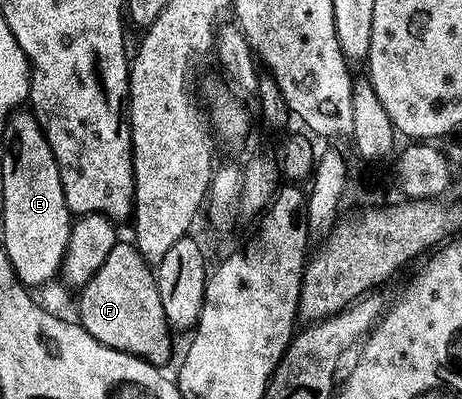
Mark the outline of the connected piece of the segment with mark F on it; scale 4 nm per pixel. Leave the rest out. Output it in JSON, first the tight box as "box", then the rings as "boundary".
{"box":[77,240,173,368],"boundary":[[[118,240],[115,248],[107,252],[107,260],[103,260],[99,272],[91,276],[88,284],[80,287],[79,294],[81,299],[77,302],[77,310],[81,313],[80,321],[89,334],[95,336],[95,340],[116,350],[134,354],[136,358],[143,358],[158,368],[166,365],[164,362],[173,354],[173,342],[169,339],[171,327],[163,312],[163,300],[159,300],[157,275],[154,267],[146,262],[132,241]]]}

